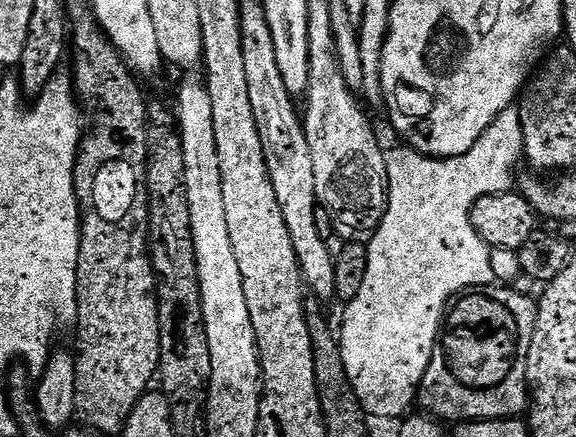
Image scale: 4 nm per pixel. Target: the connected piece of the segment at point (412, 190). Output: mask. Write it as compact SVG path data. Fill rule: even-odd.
M516 106L502 110L486 134L482 134L482 138L478 138L478 142L474 142L474 146L470 146L470 150L461 156L441 160L438 156L424 156L407 146L399 147L393 152L389 151L386 156L388 209L378 230L366 245L368 276L362 281L364 288L358 290L355 300L347 301L344 321L338 327L341 337L348 336L348 340L345 337L340 340L340 349L342 362L346 362L350 386L365 413L369 417L381 416L384 420L392 420L400 415L403 417L409 411L407 408L417 399L420 383L430 366L449 298L468 288L485 288L494 281L494 270L490 270L492 249L482 242L482 238L478 238L474 230L472 207L483 196L513 191L512 175L516 172L516 163L521 163L524 155L520 110ZM376 276L396 276L396 284L384 280L374 285L373 278ZM408 276L436 276L436 284L419 284Z

